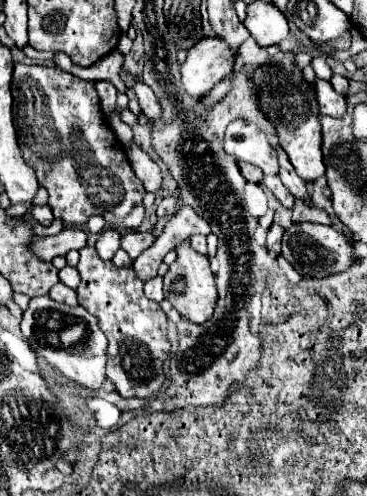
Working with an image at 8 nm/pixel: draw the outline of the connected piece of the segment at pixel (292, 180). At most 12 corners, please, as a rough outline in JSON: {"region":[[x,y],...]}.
{"region":[[280,146],[274,152],[280,164],[282,184],[308,202],[306,182],[294,172],[286,152]]}

